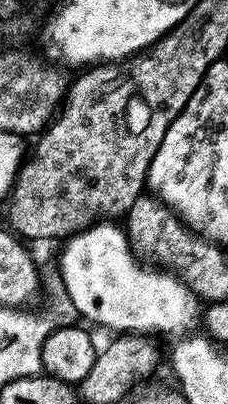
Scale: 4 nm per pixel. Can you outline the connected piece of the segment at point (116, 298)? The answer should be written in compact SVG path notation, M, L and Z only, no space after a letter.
M97 222L63 241L58 275L64 283L67 303L76 307L78 315L104 328L113 328L116 334L162 332L168 336L187 324L199 325L202 320L200 297L179 275L143 264L135 256L129 233L116 224L119 223Z

